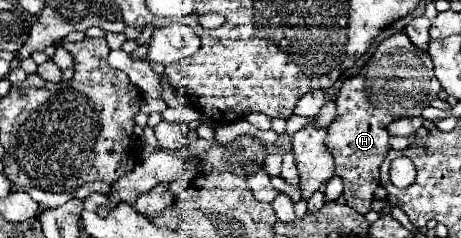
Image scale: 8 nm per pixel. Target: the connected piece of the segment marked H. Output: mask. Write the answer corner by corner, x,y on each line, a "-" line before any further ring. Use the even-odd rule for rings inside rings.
396,33
388,39
384,39
368,65
352,79
346,79
340,87
340,93
336,97
336,117
328,125
328,137
326,137
326,147
330,155
334,157
334,169
336,175
344,181
344,197
346,205
350,205
354,211
360,215
370,211
370,203
374,199
374,189
380,185
380,163
384,161
386,153
390,151
388,143
388,125
398,119
398,117
416,117
424,107
430,105
434,97
438,97
440,83
434,77
434,65
428,53
416,49
412,41
408,39
406,33

